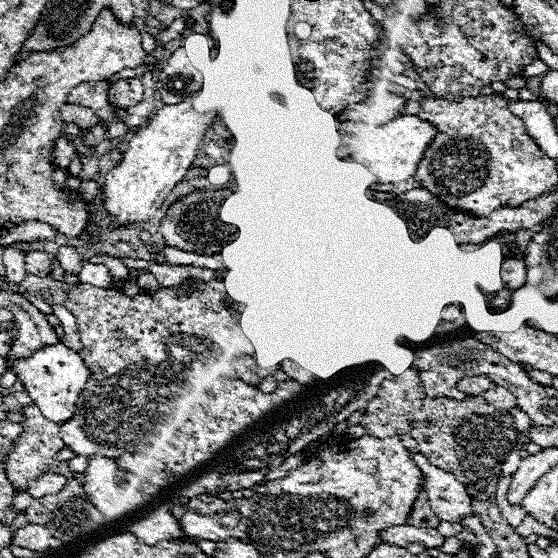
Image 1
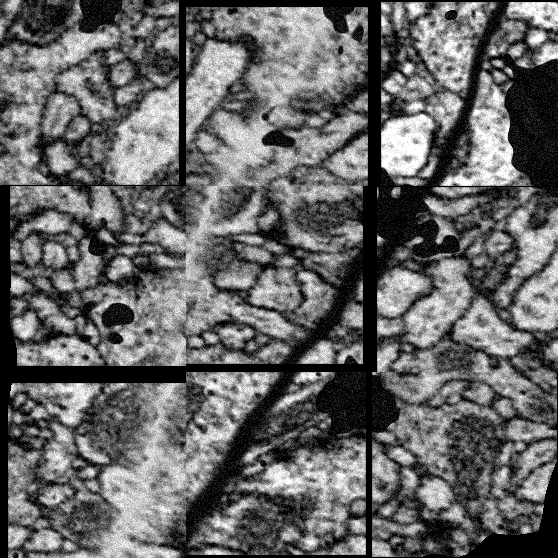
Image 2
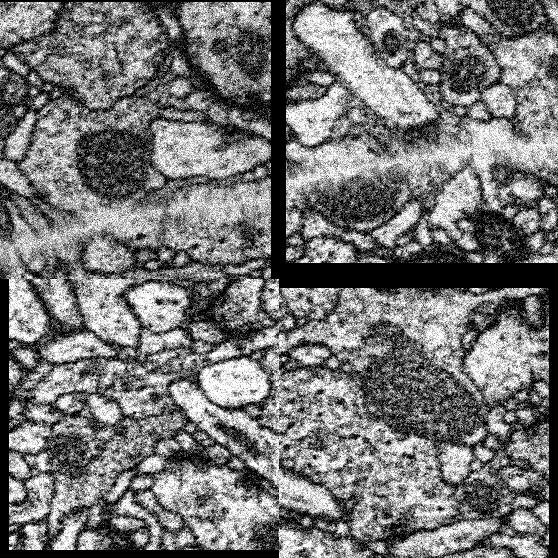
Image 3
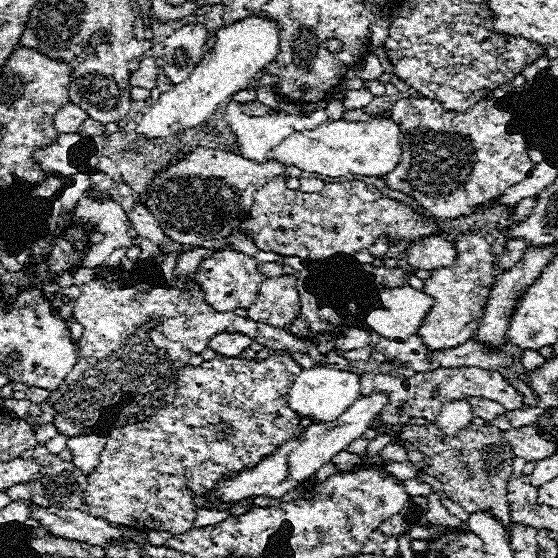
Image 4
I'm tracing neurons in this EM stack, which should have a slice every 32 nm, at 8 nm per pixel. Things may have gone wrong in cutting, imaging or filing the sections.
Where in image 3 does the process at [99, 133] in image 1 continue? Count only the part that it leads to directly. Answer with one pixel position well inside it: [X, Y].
[478, 112]

